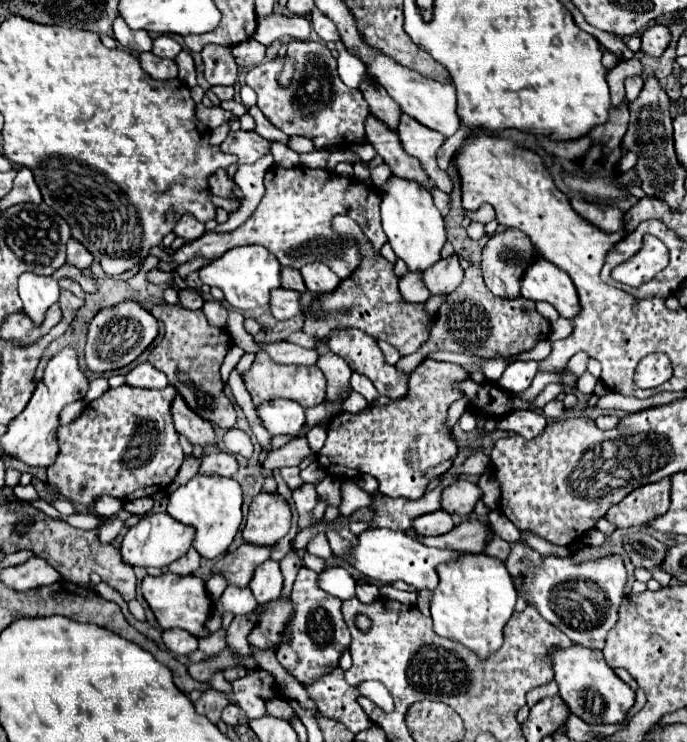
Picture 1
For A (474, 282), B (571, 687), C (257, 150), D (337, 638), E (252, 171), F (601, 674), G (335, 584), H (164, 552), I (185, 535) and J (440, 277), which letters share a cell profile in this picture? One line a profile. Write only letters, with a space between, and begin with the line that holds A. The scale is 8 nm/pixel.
A
B F
C
D
E
G
H I
J

